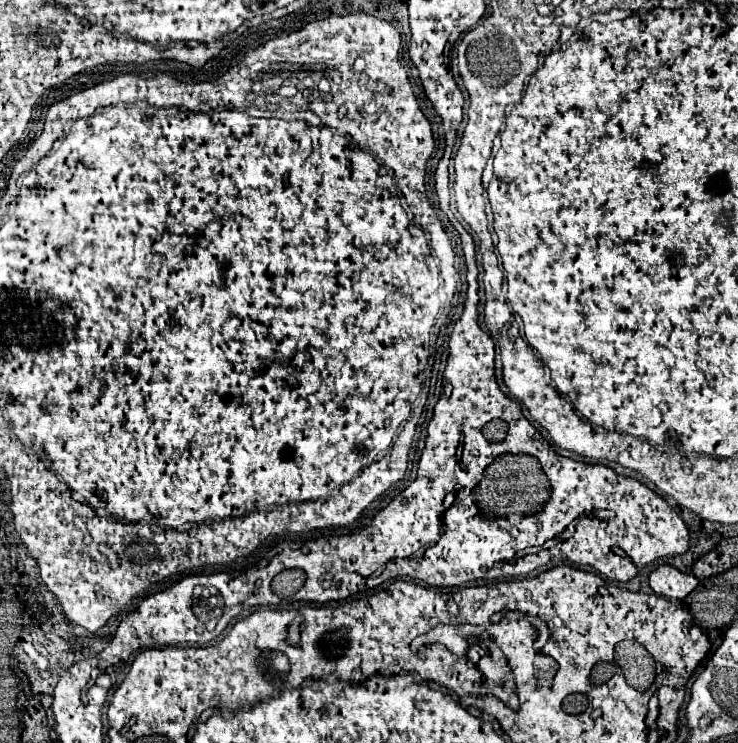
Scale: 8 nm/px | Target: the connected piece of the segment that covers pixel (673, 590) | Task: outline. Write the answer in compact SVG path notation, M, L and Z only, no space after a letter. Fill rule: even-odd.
M660 565L650 573L650 587L656 595L668 599L684 599L690 591L694 591L698 579L694 575L680 573L672 565Z

